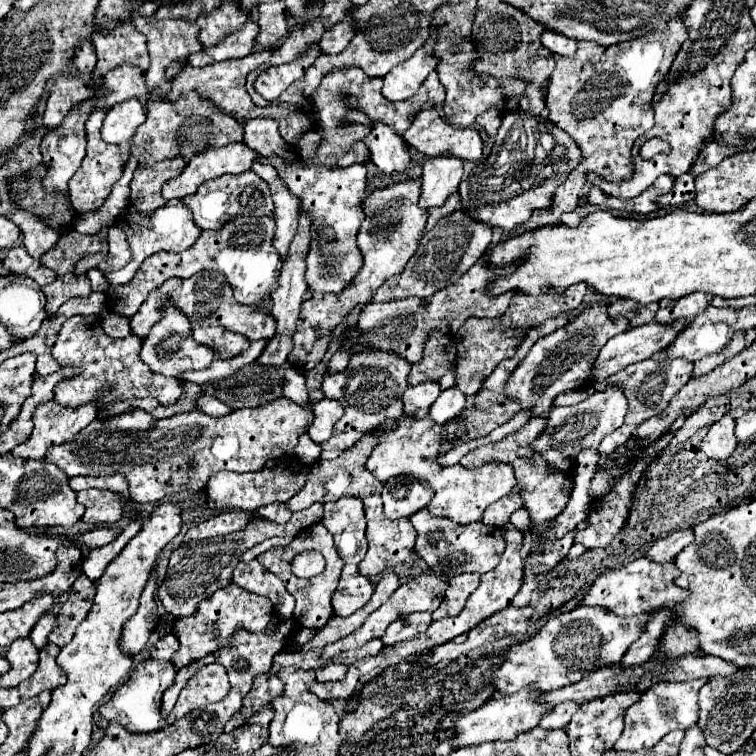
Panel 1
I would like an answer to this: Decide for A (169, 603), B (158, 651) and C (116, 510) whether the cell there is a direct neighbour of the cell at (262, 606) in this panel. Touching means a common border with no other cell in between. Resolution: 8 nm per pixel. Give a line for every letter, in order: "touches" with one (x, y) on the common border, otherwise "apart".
A: touches (203, 600)
B: touches (177, 641)
C: apart

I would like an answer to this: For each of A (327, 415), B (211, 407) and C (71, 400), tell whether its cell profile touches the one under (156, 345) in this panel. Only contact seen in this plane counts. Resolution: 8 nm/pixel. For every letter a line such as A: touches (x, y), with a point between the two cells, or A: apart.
A: apart
B: apart
C: touches (148, 365)

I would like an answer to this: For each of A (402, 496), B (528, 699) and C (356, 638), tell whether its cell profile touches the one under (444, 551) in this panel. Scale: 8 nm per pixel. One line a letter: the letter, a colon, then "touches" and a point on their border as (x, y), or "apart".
A: touches (416, 511)
B: apart
C: touches (439, 574)

